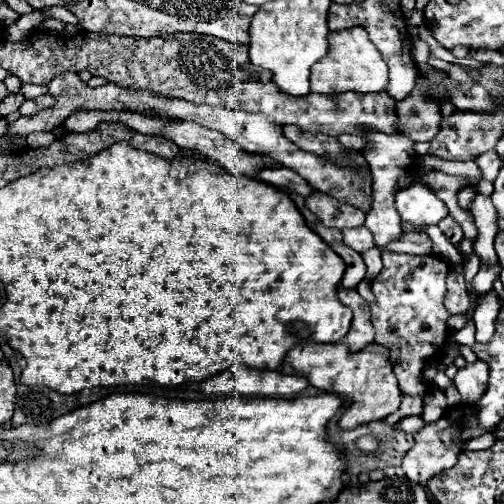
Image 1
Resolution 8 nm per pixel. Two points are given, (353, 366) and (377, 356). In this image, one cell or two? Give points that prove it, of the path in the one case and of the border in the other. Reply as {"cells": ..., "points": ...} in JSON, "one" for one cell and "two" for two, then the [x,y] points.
{"cells":"one","points":[[360,359]]}

